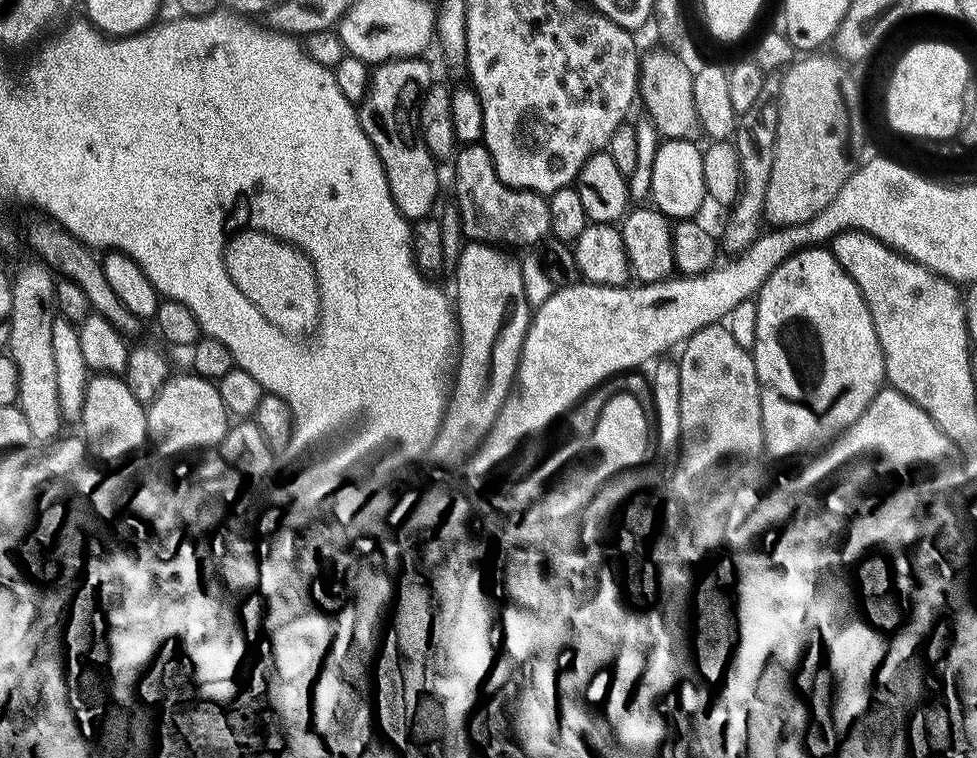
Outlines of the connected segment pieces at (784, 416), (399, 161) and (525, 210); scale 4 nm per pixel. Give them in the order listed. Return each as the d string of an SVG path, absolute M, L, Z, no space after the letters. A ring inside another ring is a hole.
M809 246L793 253L792 256L787 256L770 274L768 281L760 287L755 301L758 306L758 334L750 351L758 374L765 445L776 456L788 456L791 452L808 452L811 448L823 449L863 414L868 403L875 398L877 392L881 391L882 385L885 383L884 355L882 354L882 346L878 342L878 334L874 330L874 318L870 318L870 310L866 306L858 286L846 274L846 270L842 270L842 266L834 258L832 251L824 246Z
M424 58L385 60L371 69L368 92L358 105L360 125L382 162L390 186L390 198L394 198L394 206L398 206L410 222L429 215L440 192L440 176L436 173L438 162L430 150L426 150L418 123L420 99L433 82L432 68Z
M483 142L463 145L455 153L455 160L456 208L460 211L460 228L468 235L469 241L477 244L507 246L509 249L528 248L531 244L538 243L537 245L539 245L551 233L552 227L550 226L550 210L547 199L538 192L506 186L506 182L502 182L502 178L494 170L494 162Z

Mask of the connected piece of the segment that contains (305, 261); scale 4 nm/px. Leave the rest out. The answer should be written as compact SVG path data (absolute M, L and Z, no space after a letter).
M245 228L227 237L224 245L224 265L226 274L250 298L254 306L269 320L278 332L285 332L293 338L301 338L307 334L315 333L320 323L320 291L316 281L316 272L312 268L312 261L300 248L294 244L287 244L277 236L260 232L256 228Z

